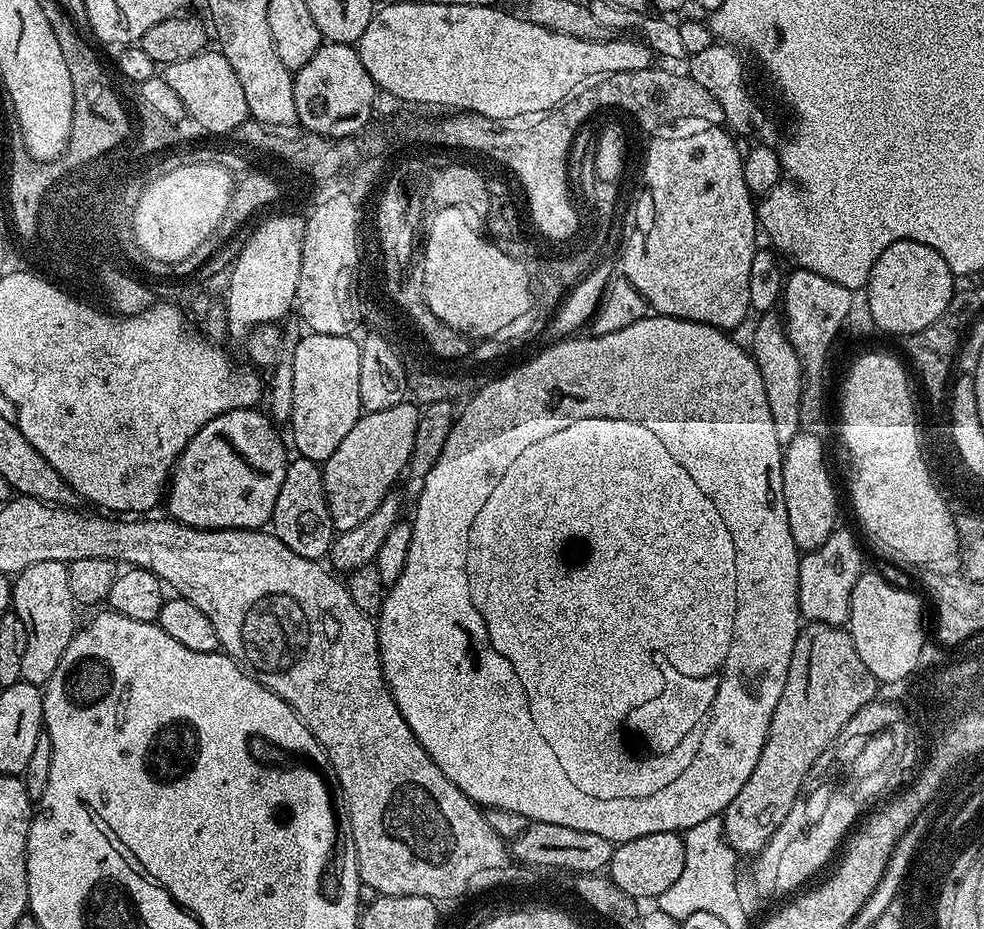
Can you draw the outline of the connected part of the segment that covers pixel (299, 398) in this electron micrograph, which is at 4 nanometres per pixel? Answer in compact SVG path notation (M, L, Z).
M304 334L299 337L294 352L294 398L293 412L290 419L292 426L291 447L297 448L299 455L306 460L323 462L338 450L338 442L354 430L360 421L362 409L358 398L358 362L360 346L352 336L335 336L334 334Z

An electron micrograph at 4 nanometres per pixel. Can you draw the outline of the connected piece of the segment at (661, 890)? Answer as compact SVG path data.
M659 832L642 834L642 838L630 838L630 842L615 845L606 874L614 886L618 886L618 890L626 890L626 894L638 902L652 902L656 897L666 894L670 886L674 886L675 880L682 875L682 866L686 866L683 835L679 832Z

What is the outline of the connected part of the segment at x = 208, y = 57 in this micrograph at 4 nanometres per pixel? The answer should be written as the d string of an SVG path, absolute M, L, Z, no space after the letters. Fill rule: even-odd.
M205 50L194 54L194 58L170 62L163 65L162 74L178 94L178 98L182 98L187 119L192 119L198 127L205 128L216 136L227 137L236 127L242 126L244 120L249 119L246 98L238 83L238 74L234 74L234 66L226 62L219 50Z

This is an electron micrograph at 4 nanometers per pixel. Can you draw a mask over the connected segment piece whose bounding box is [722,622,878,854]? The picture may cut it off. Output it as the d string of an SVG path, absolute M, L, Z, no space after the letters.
M811 622L801 627L794 642L794 654L790 654L790 670L786 670L786 686L782 686L782 698L778 698L778 706L774 710L768 737L762 746L762 754L750 778L746 778L746 786L738 790L734 802L730 802L730 806L726 806L722 814L724 839L737 854L758 853L764 849L766 842L770 842L774 830L782 826L786 814L790 814L794 802L800 797L816 759L840 737L846 722L850 722L850 718L854 718L854 714L858 714L862 706L871 704L877 699L876 688L878 682L874 674L866 670L866 662L858 658L858 650L847 627Z

